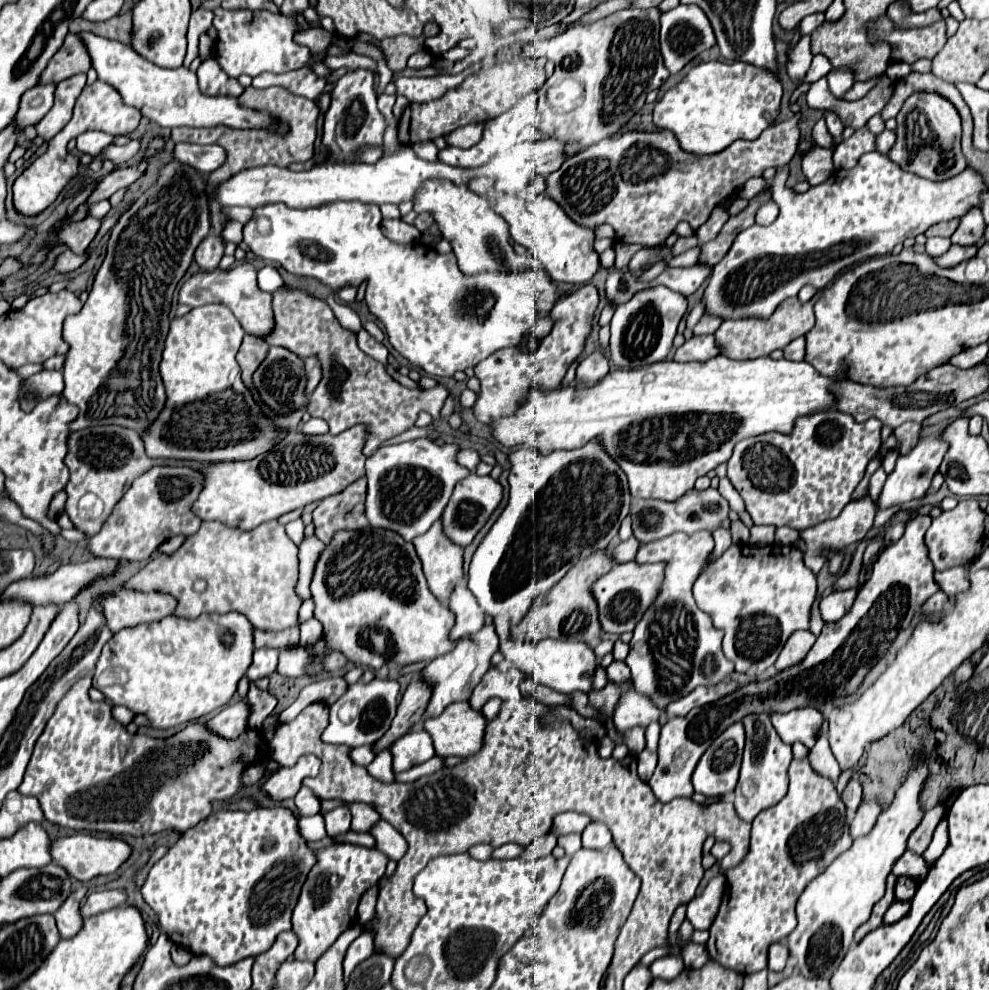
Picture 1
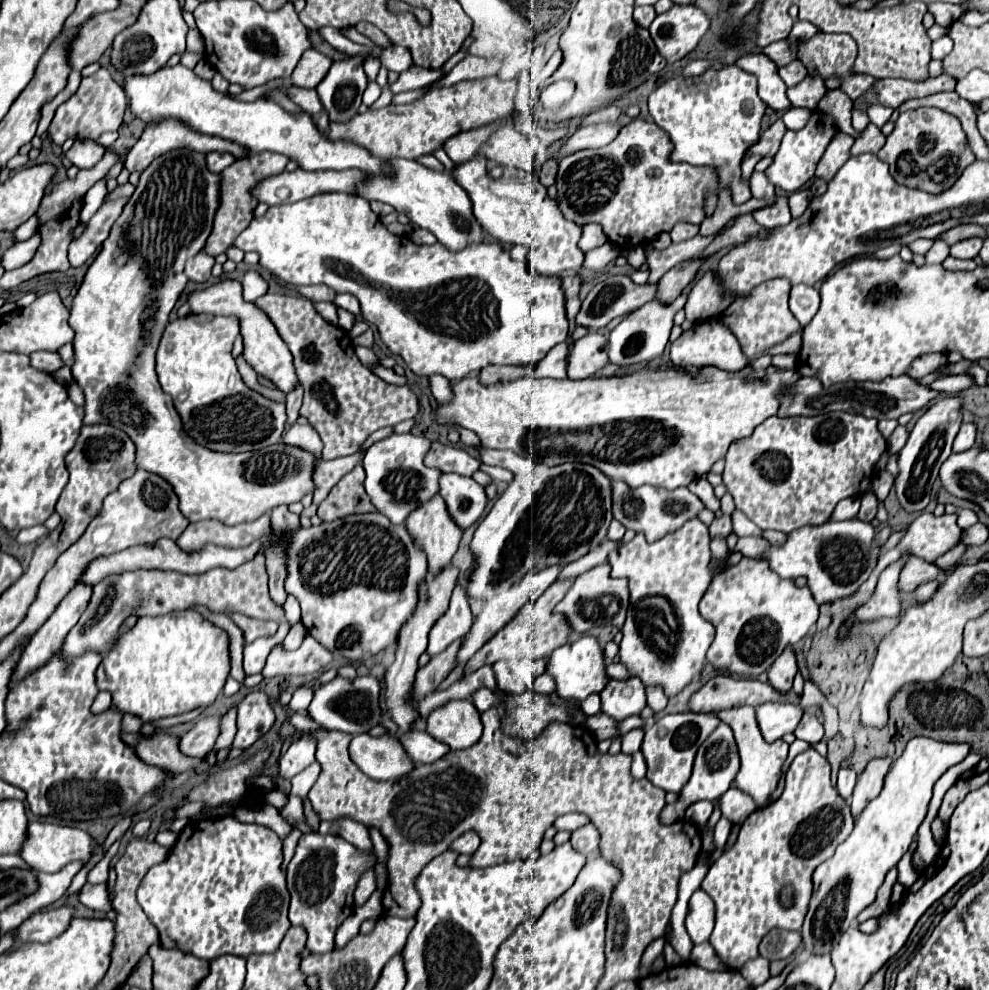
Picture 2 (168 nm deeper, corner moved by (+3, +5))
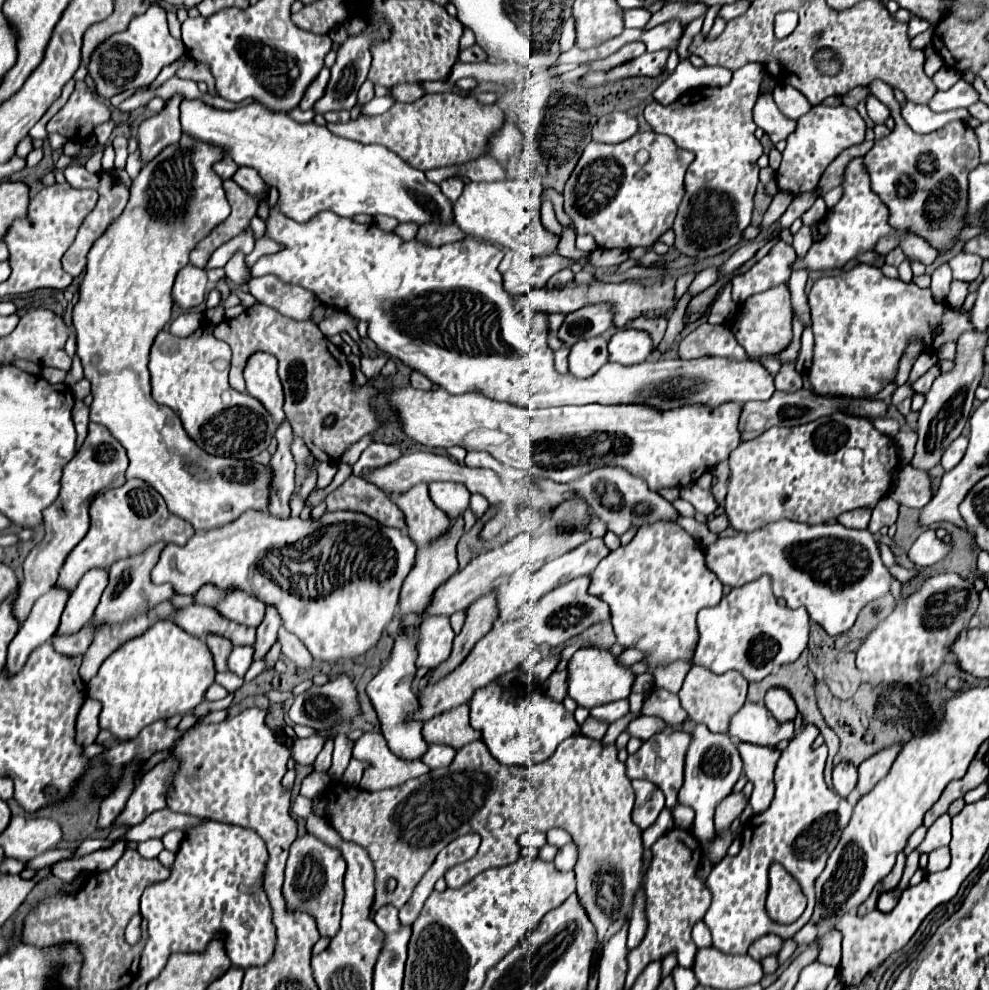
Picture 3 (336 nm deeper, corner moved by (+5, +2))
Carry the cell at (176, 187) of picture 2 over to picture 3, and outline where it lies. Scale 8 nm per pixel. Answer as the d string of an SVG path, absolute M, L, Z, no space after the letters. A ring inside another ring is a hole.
M183 136L183 140L175 146L165 148L157 158L153 158L149 164L145 164L139 172L139 176L133 180L131 184L131 198L123 210L123 214L111 224L111 228L93 244L91 252L87 255L87 264L85 274L83 274L83 282L79 288L79 302L73 306L73 326L75 326L75 334L77 334L77 356L81 358L83 370L85 370L85 378L91 382L91 394L93 394L93 404L91 404L91 422L103 424L105 428L109 428L109 432L123 444L123 448L127 450L129 456L129 468L127 468L127 478L141 478L147 484L151 484L157 492L161 492L161 496L167 502L167 508L171 514L187 520L193 524L195 530L213 530L217 526L225 526L235 522L243 512L247 510L267 510L269 504L269 494L271 494L271 478L273 478L273 470L271 466L263 466L259 462L253 460L239 460L239 458L221 458L221 456L211 456L205 450L201 450L185 432L179 416L175 416L175 412L163 404L157 404L151 398L151 384L149 384L149 370L147 370L147 362L149 362L149 350L151 344L157 336L159 330L163 330L163 326L171 320L171 310L173 310L173 282L177 272L189 264L189 254L191 250L219 224L229 216L229 202L225 198L225 190L223 190L223 180L213 172L213 164L217 160L223 158L223 150L221 148L213 148L211 144L203 144L201 140L195 140L191 136Z

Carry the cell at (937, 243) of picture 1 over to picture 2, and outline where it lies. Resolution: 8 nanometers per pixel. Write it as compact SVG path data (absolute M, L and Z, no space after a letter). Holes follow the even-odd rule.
M937 239L933 243L933 247L929 249L929 253L925 255L927 263L943 263L945 257L949 257L949 245L945 241L941 241L941 239Z

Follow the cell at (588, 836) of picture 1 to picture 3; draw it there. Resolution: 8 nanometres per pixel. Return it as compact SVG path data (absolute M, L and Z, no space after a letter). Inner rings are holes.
M569 842L557 852L553 862L559 870L565 872L565 870L573 870L573 866L577 864L577 858L579 858L579 846L575 842Z

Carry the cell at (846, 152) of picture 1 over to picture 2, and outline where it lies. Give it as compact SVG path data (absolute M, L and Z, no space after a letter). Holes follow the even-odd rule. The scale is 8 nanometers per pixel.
M869 123L867 129L861 133L861 137L857 137L857 141L853 143L851 155L859 155L859 153L877 153L883 145L885 145L885 135L881 133L879 127L875 127L873 123Z

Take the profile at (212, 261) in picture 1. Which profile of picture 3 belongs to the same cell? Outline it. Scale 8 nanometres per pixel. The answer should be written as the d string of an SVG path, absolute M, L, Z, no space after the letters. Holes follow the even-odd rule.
M187 264L185 268L179 270L179 276L177 276L175 286L173 286L175 304L179 304L185 310L199 306L199 304L205 302L207 288L209 288L207 270L197 268L193 264Z

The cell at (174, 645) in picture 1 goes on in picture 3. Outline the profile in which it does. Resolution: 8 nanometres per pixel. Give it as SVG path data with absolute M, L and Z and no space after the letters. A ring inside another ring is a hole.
M157 620L145 634L125 642L101 664L99 672L89 680L87 692L91 698L103 704L99 726L109 730L119 740L131 740L151 722L167 720L175 714L187 714L191 708L203 702L207 688L215 682L215 674L213 654L203 638L191 636L171 620Z

